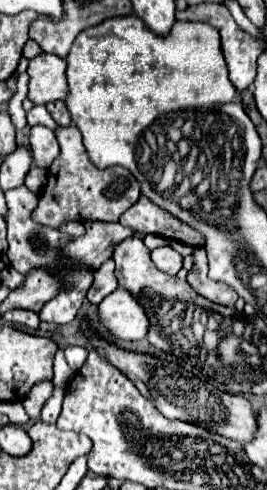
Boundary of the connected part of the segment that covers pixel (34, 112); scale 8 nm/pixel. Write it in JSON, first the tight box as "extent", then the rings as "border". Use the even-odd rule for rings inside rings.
{"extent":[26,106,58,130],"border":[[[34,106],[26,113],[27,123],[30,127],[41,124],[48,128],[55,130],[58,124],[53,120],[50,113],[46,110],[45,106]]]}

